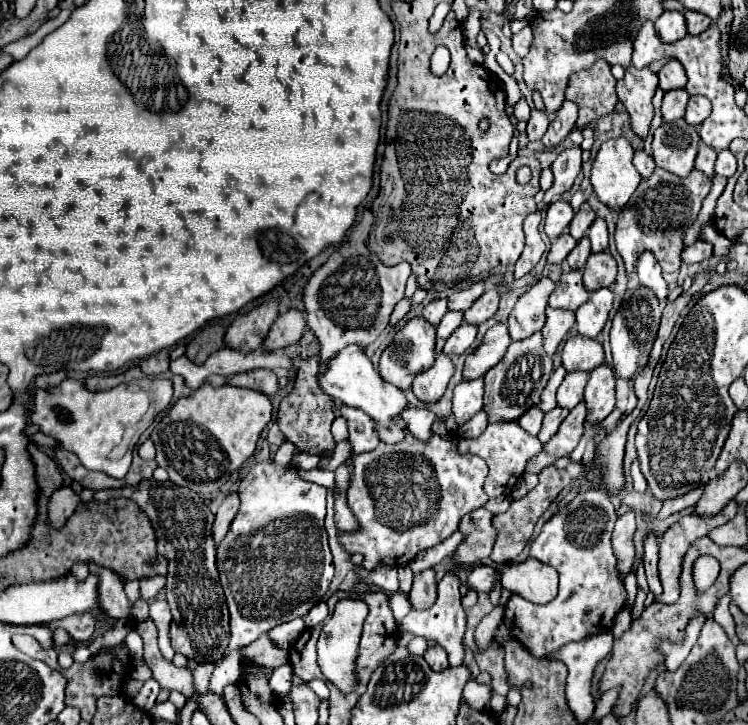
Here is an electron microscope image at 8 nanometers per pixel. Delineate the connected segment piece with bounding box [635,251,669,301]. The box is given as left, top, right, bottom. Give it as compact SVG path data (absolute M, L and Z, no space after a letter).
M643 251L641 259L637 259L637 273L639 273L639 283L653 289L653 293L659 297L659 301L663 301L667 297L667 283L661 277L661 267L657 263L657 259L653 259L651 251Z

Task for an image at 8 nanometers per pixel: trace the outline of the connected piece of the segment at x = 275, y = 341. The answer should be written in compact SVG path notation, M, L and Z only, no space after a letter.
M289 309L287 313L279 315L269 329L269 335L263 343L265 349L279 349L297 343L305 331L305 315L299 309Z

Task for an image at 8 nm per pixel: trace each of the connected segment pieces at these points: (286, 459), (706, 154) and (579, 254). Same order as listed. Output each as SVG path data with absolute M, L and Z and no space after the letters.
M283 442L275 454L274 461L280 465L288 465L296 452L296 447L292 443Z
M701 145L699 153L697 153L697 159L695 159L695 169L703 171L705 175L713 177L713 165L715 165L715 157L717 157L717 151L713 151L713 147L705 147Z
M583 237L577 247L567 255L567 263L571 265L571 269L583 269L587 257L591 255L591 247L589 247L589 239Z

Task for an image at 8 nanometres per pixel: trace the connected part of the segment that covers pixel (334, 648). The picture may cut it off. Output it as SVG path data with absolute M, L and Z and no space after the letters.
M343 599L337 603L333 617L323 625L319 641L317 641L317 653L319 653L319 667L327 681L331 681L341 693L351 693L357 687L357 655L359 655L359 639L363 623L369 615L369 607L363 599Z

